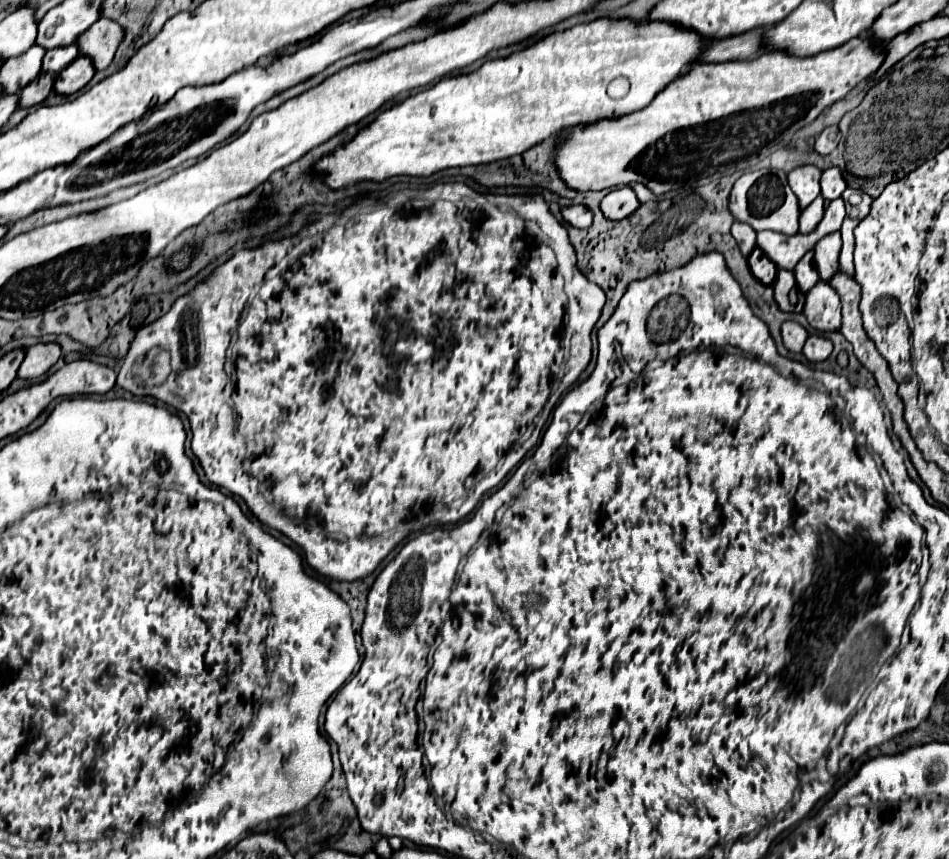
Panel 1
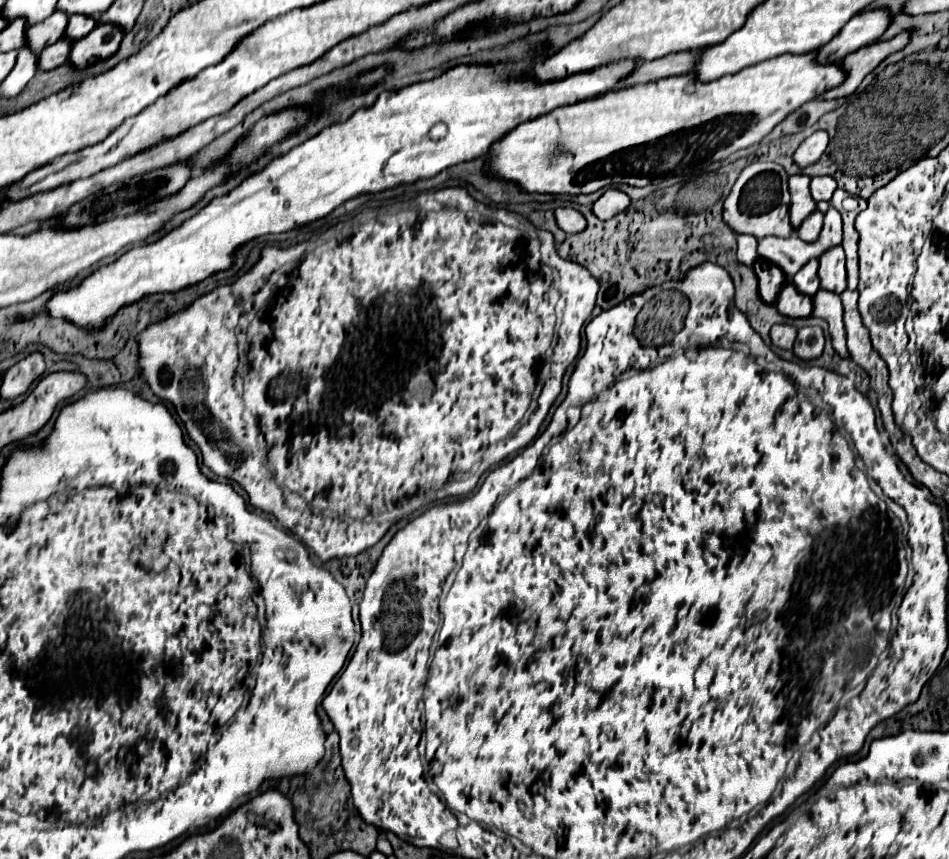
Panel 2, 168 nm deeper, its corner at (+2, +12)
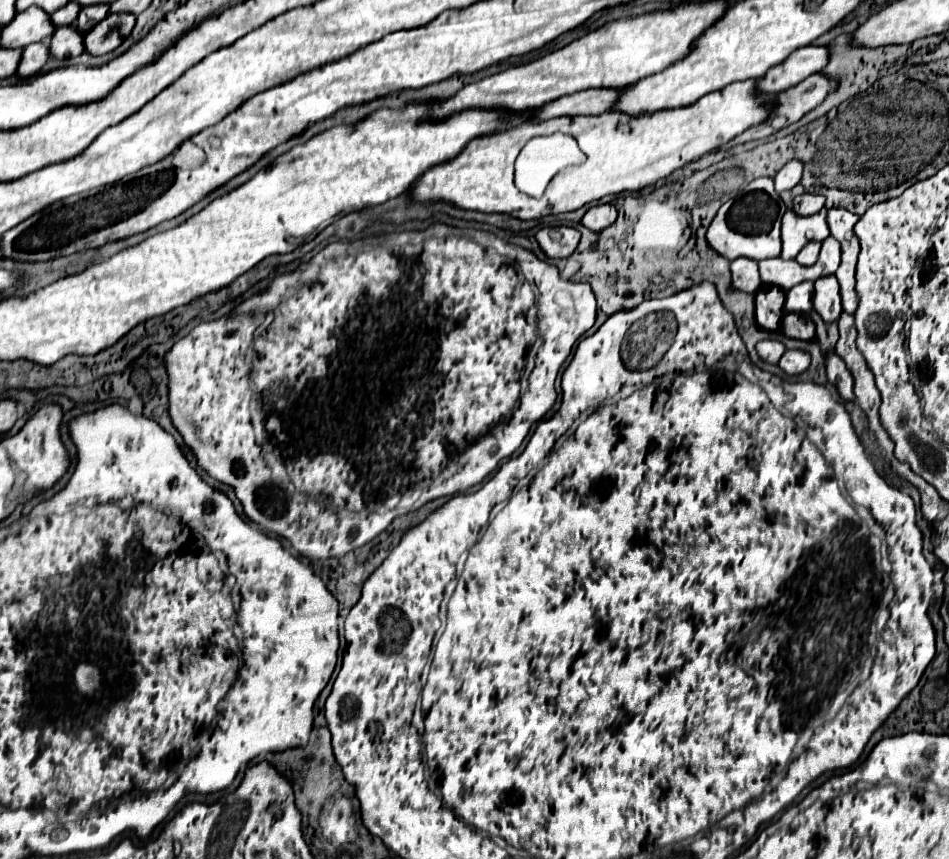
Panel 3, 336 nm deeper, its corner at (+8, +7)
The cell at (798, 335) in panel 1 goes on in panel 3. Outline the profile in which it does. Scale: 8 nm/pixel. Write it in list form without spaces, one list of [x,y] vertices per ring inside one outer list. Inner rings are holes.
[[[762,340],[758,346],[756,346],[756,352],[758,356],[764,360],[764,362],[770,362],[770,364],[778,364],[778,360],[782,358],[784,354],[784,344],[778,342],[778,340]]]

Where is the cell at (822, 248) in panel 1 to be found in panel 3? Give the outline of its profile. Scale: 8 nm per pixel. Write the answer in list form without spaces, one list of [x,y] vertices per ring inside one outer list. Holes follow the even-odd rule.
[[[824,276],[816,284],[814,294],[814,310],[820,314],[820,318],[830,324],[838,320],[838,314],[842,314],[842,302],[840,302],[840,286],[836,276]]]

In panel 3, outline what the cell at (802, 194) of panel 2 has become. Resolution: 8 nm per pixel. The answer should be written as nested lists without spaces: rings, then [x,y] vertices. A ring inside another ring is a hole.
[[[792,208],[782,218],[782,258],[792,260],[808,242],[824,242],[830,236],[826,214],[798,216]]]

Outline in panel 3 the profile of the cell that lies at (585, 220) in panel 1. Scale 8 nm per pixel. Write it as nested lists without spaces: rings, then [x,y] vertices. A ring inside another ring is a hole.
[[[568,226],[542,228],[536,232],[536,240],[548,258],[552,258],[552,260],[568,258],[580,242],[580,232],[576,228],[568,228]]]

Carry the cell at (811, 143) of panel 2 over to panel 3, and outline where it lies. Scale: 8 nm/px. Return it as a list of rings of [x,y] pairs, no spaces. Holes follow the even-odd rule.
[[[792,160],[788,162],[776,176],[774,176],[774,190],[780,194],[784,190],[792,190],[800,178],[802,178],[802,168],[804,164],[800,160]]]

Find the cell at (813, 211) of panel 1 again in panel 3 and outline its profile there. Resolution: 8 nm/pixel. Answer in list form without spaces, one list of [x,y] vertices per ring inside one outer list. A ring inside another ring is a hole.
[[[808,242],[802,248],[802,254],[796,256],[796,262],[802,266],[812,266],[818,260],[818,254],[820,254],[820,242]]]

